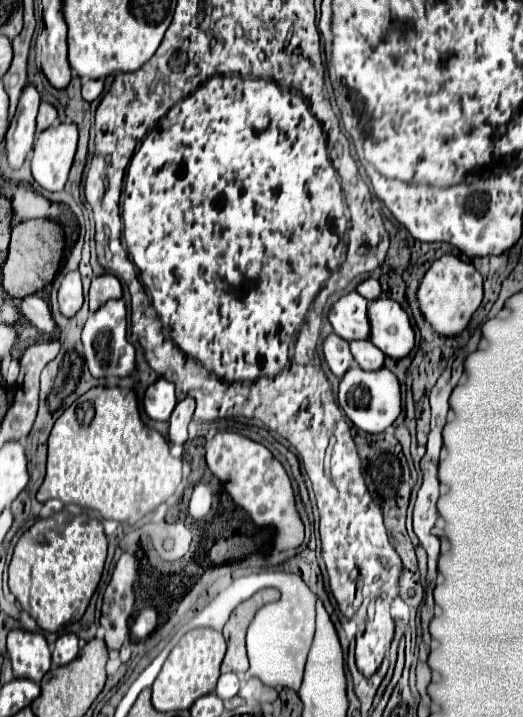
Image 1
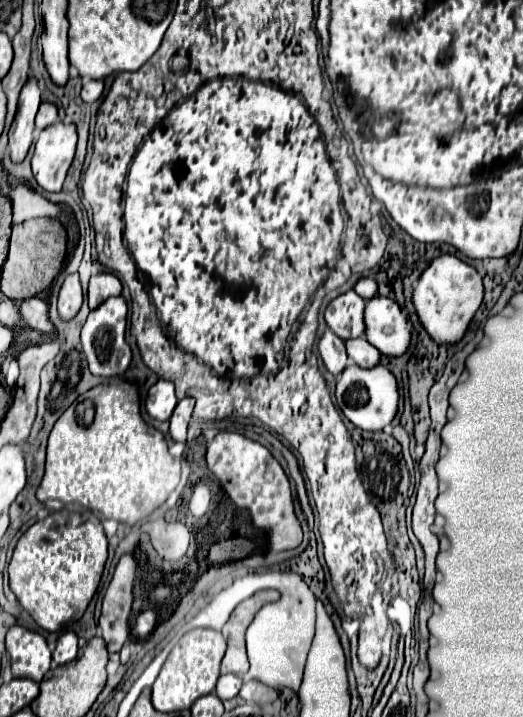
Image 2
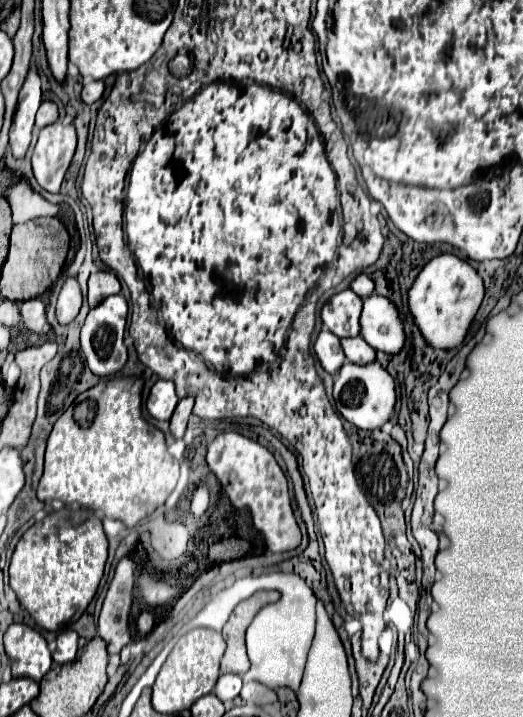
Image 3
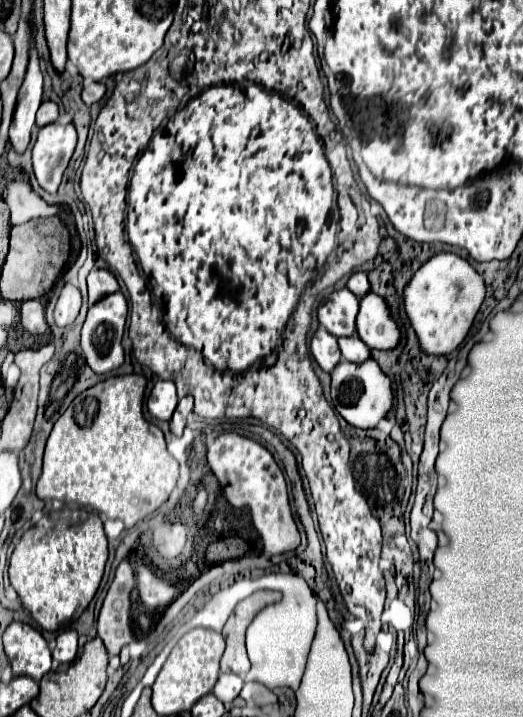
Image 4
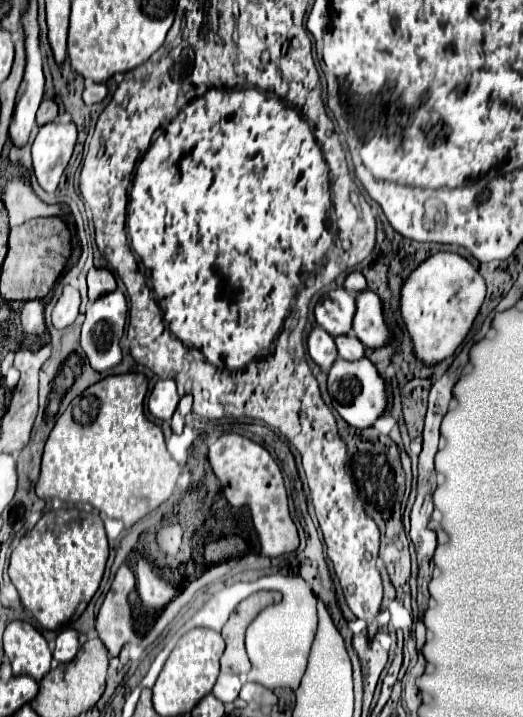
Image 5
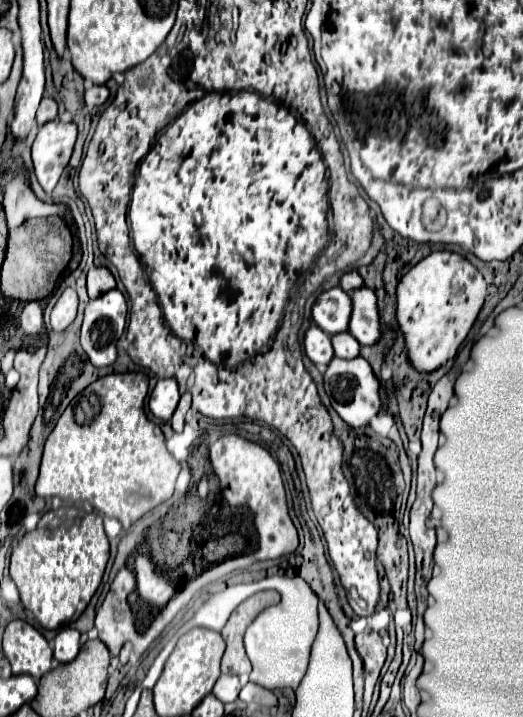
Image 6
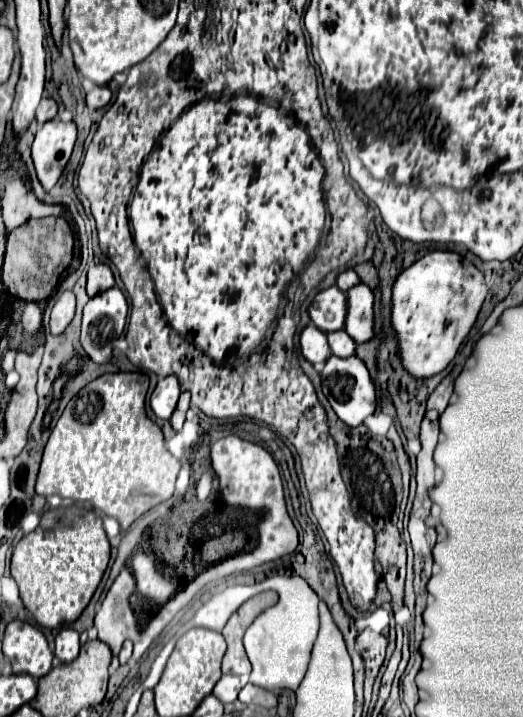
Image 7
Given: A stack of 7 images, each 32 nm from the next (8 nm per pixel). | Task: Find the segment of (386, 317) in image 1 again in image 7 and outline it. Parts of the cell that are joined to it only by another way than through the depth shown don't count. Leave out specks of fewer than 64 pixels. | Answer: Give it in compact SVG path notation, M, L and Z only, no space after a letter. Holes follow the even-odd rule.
M356 284L346 292L346 320L344 320L344 332L354 342L366 342L374 334L372 330L372 306L374 306L374 294L366 284Z

